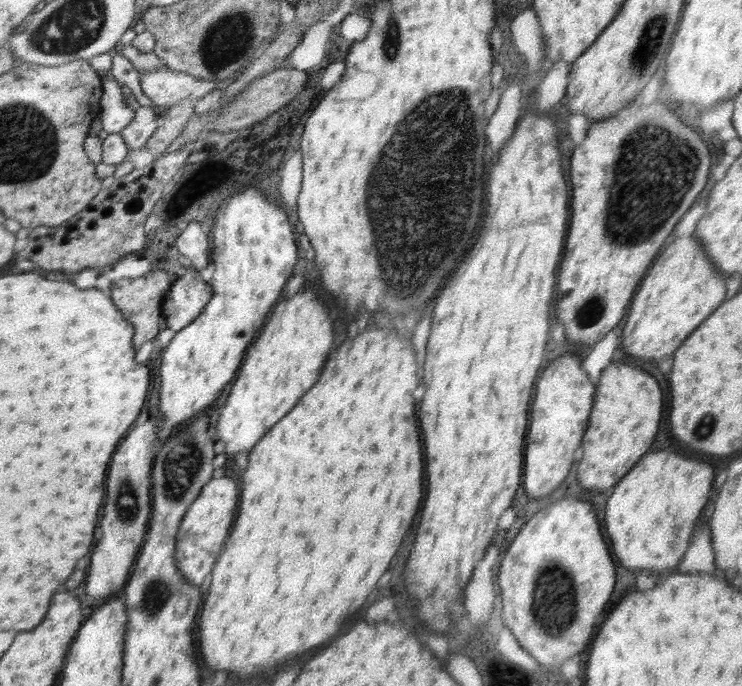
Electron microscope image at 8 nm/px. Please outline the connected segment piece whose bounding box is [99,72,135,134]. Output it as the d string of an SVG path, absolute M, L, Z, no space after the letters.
M100 72L100 75L104 75L104 96L100 98L103 111L99 116L102 128L108 134L119 133L130 124L135 111L124 102L121 86L117 80L108 72L106 74Z

